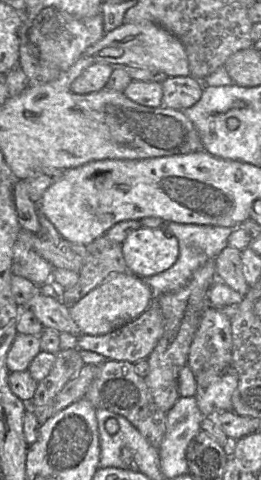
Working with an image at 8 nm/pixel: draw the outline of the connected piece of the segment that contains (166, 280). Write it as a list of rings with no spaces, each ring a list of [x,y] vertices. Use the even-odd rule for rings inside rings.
[[[171,222],[167,223],[164,229],[176,237],[179,254],[176,262],[169,269],[150,277],[141,277],[152,291],[153,302],[162,294],[175,292],[185,287],[198,268],[208,260],[214,259],[227,247],[228,237],[235,228]]]

